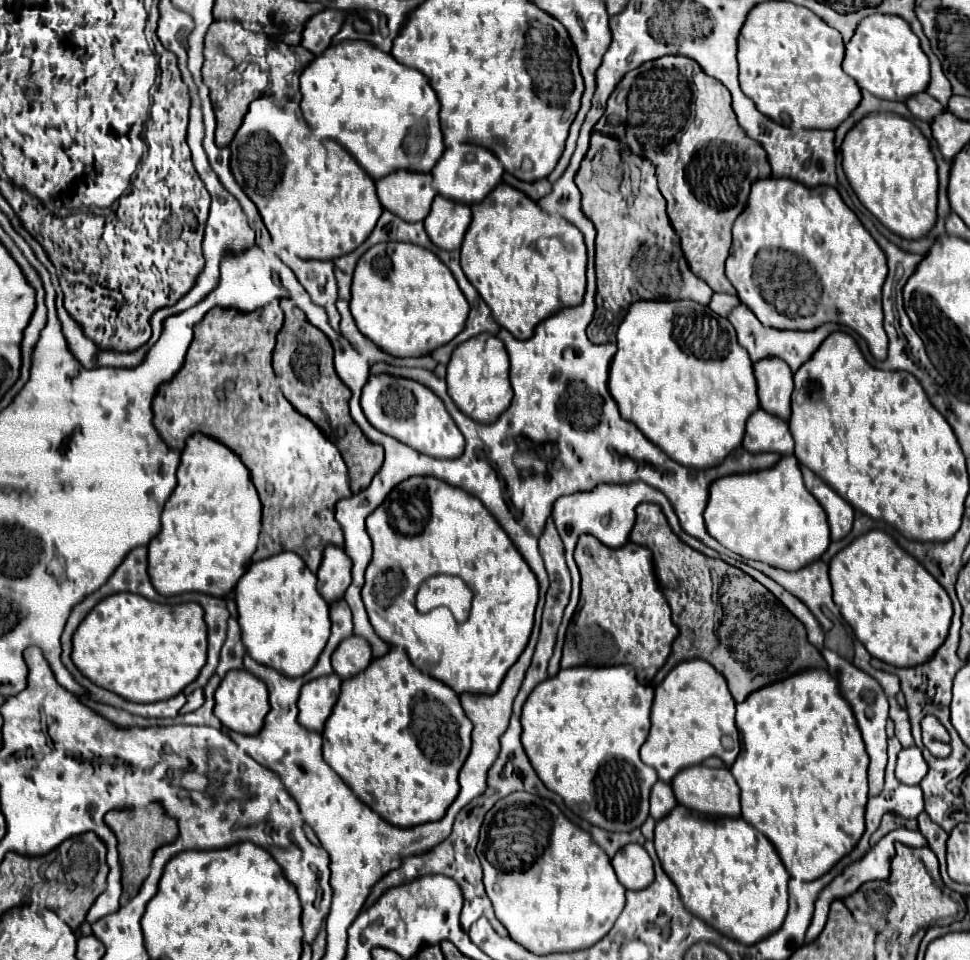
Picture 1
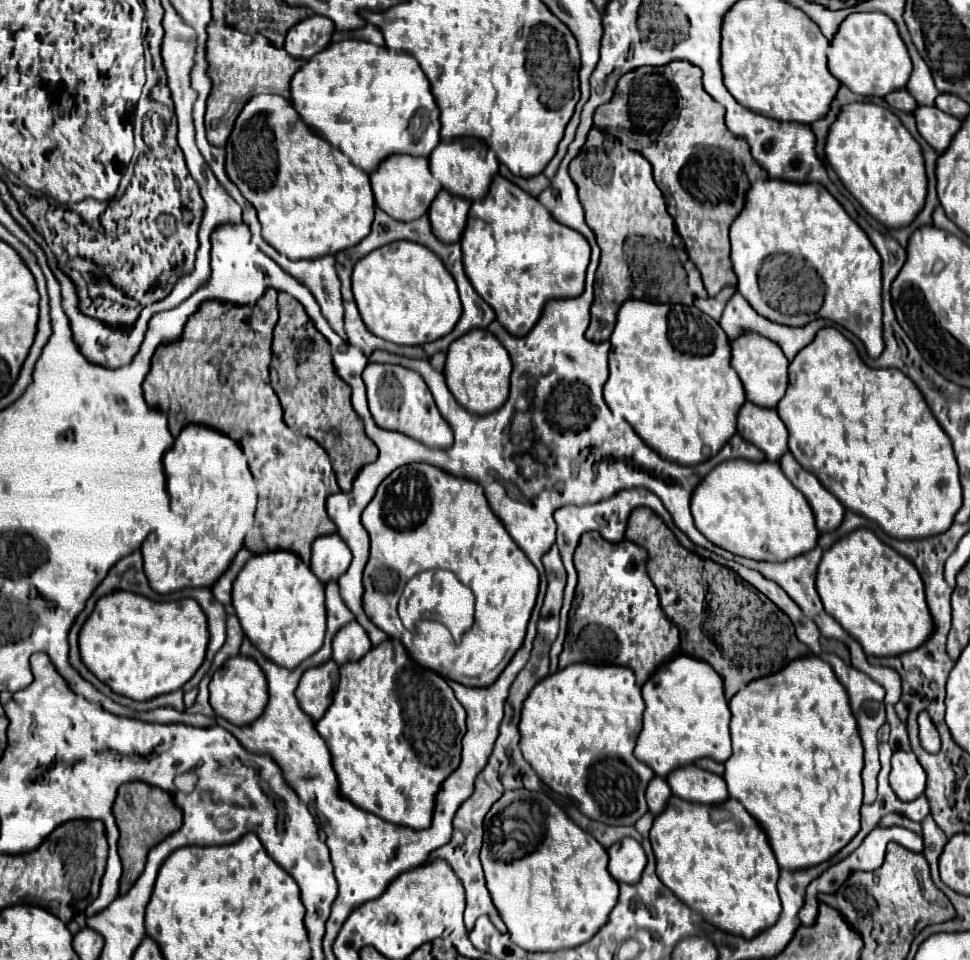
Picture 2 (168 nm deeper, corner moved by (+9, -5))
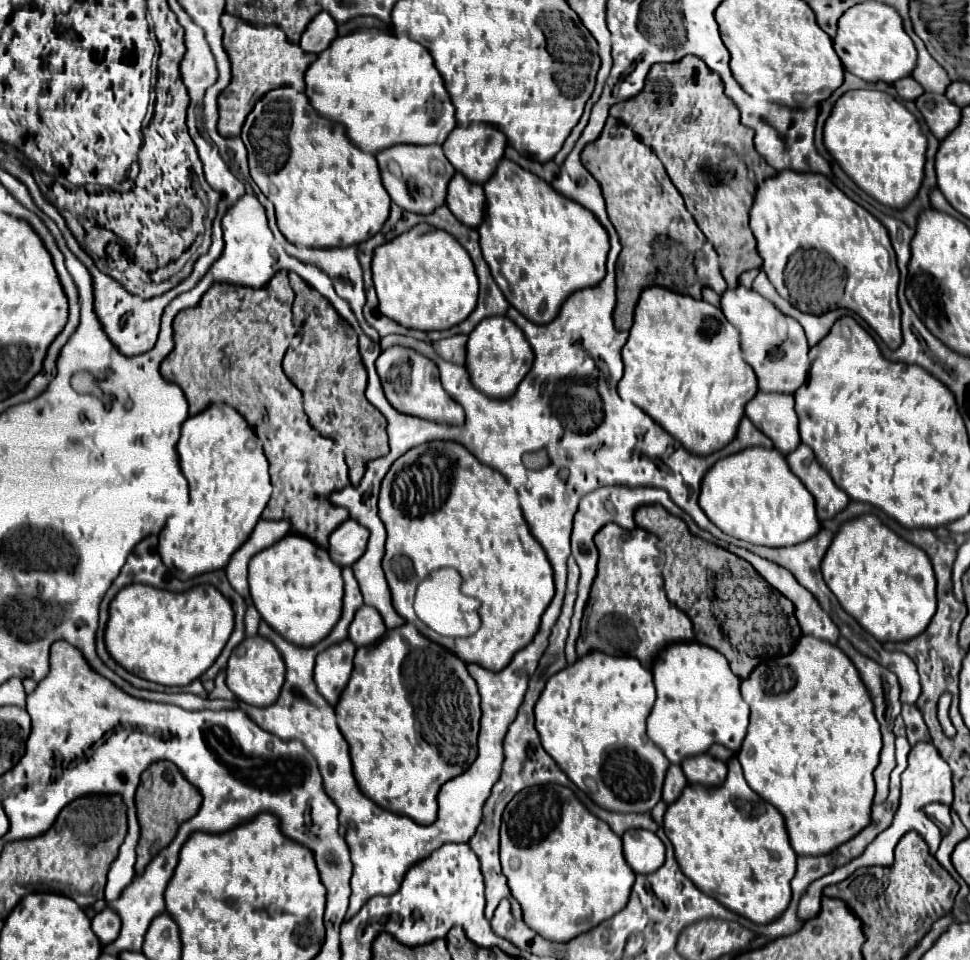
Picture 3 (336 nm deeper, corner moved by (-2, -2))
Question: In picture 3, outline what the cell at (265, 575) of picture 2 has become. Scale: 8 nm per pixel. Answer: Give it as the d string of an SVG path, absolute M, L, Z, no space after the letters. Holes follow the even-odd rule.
M285 535L273 547L263 549L251 559L249 593L259 615L267 621L267 625L273 631L277 631L283 639L287 639L293 645L313 647L321 639L325 639L325 635L329 635L329 631L335 627L335 623L341 617L341 599L343 599L341 567L337 567L329 559L329 553L325 549L317 547L315 543L309 543L309 539L301 539L299 535Z

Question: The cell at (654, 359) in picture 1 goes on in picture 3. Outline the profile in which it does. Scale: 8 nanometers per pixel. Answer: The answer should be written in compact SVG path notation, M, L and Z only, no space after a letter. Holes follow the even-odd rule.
M649 287L641 293L635 307L633 327L623 347L623 363L625 373L617 387L619 397L643 409L693 455L711 455L727 447L737 435L737 427L745 415L745 405L759 391L755 373L743 359L739 331L727 321L723 311L707 301L683 297L665 291L663 287Z

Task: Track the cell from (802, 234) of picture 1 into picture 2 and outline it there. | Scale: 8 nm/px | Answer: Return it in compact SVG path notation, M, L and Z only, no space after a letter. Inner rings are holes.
M782 180L754 182L746 194L744 210L730 226L730 242L732 264L738 276L738 292L758 314L786 326L804 326L816 318L830 318L858 336L872 358L882 354L880 254L872 246L866 232L846 214L840 202L822 184L796 184Z

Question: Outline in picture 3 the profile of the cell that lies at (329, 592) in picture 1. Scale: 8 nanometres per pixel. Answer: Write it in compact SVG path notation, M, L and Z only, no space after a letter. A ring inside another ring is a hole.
M347 519L329 537L329 555L341 567L351 567L367 547L369 531L353 519Z

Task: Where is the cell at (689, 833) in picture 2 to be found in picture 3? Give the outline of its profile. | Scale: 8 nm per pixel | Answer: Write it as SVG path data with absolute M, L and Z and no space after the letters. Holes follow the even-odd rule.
M737 757L727 761L729 775L721 787L701 787L701 785L687 785L677 803L667 807L665 813L665 835L673 843L675 859L685 877L693 881L699 891L719 901L729 911L757 923L767 925L777 919L791 901L791 879L795 875L795 851L789 845L787 829L783 823L783 815L767 801L757 797L743 779L741 765Z

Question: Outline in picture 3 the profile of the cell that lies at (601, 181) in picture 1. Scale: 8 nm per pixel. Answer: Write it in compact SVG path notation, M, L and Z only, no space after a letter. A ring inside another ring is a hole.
M609 117L599 139L585 147L583 165L601 185L609 221L613 223L622 245L615 269L617 305L613 319L617 331L631 329L633 309L641 291L647 287L665 287L693 299L701 299L703 287L711 287L719 295L727 289L719 273L717 253L685 209L683 197L667 177L663 163L627 125ZM661 243L667 243L667 255L659 253Z

